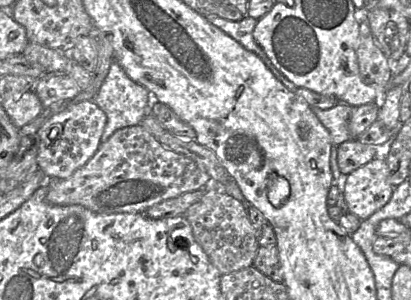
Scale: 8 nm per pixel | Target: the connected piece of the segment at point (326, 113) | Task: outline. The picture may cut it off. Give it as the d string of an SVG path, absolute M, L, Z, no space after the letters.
M337 103L330 109L312 108L323 126L329 131L333 145L339 145L351 139L348 129L352 106L345 103Z

